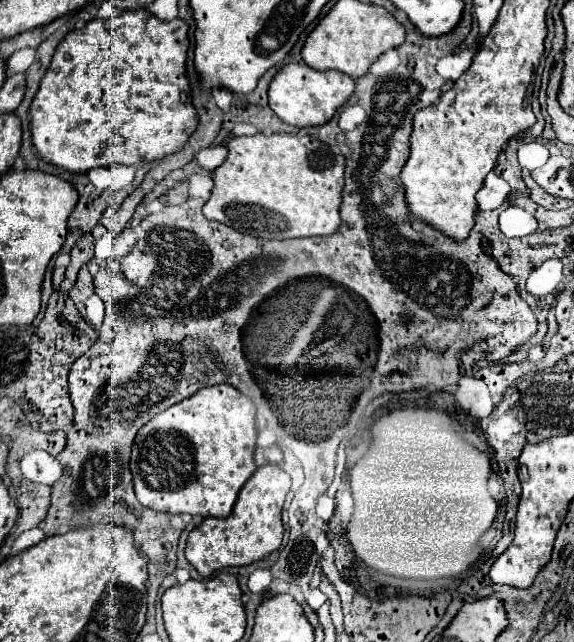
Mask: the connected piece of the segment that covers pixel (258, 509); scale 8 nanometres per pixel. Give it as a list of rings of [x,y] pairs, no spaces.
[[[278,464],[258,466],[256,472],[248,478],[248,482],[242,486],[230,516],[226,516],[226,518],[204,518],[202,524],[196,526],[190,532],[188,544],[186,544],[186,558],[188,558],[188,562],[198,570],[200,576],[208,578],[216,570],[222,570],[222,568],[228,568],[228,566],[252,564],[252,562],[262,560],[266,554],[278,550],[280,544],[282,544],[282,534],[284,534],[280,512],[282,512],[282,504],[284,504],[284,498],[286,498],[288,490],[290,490],[290,476]]]

